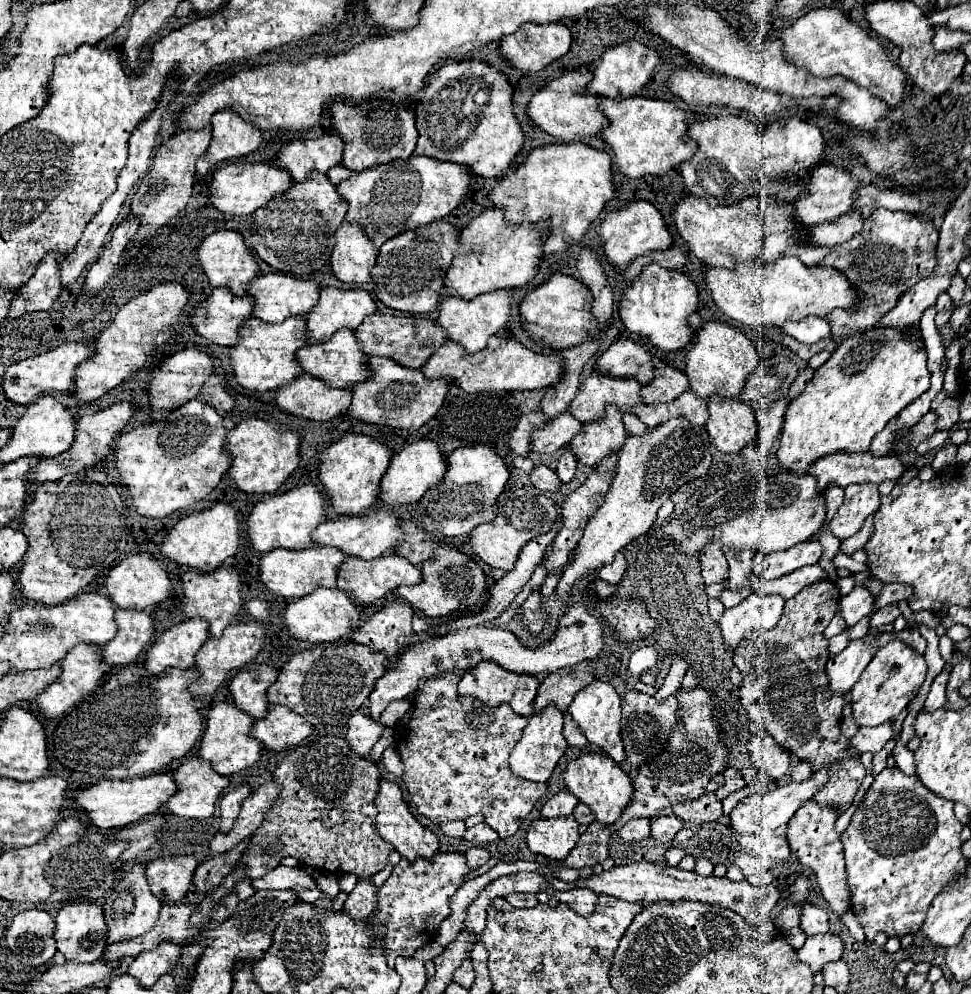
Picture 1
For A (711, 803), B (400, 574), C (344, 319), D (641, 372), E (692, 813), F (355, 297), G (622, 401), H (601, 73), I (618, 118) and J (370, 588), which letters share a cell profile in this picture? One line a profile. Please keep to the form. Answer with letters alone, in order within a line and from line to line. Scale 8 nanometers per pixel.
A E
B J
C F
D
G
H
I

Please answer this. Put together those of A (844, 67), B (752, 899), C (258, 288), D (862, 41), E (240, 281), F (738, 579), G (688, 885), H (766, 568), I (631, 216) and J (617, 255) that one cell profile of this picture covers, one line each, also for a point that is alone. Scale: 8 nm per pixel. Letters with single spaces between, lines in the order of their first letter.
A D
B G
C
E
F
H
I J

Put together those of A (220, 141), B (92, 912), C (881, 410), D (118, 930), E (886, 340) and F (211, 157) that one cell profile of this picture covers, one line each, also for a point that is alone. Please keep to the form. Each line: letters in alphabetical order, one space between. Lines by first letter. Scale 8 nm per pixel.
A F
B
C E
D

